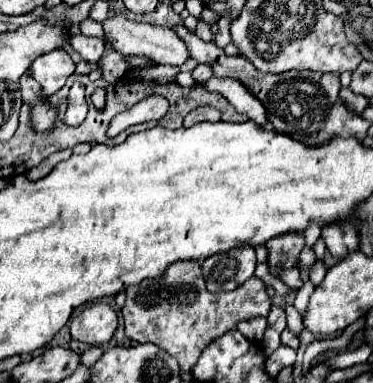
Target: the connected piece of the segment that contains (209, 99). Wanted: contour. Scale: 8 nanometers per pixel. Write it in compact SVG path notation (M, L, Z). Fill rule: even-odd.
M167 84L167 86L155 86L153 92L159 92L161 96L165 96L169 100L169 112L165 114L163 120L159 120L159 126L171 128L171 130L181 128L183 118L199 106L217 108L223 114L221 120L225 120L225 122L245 122L247 120L247 116L235 112L235 108L231 108L231 104L227 104L227 100L223 100L223 96L207 92L201 84L195 84L189 90L179 84Z

